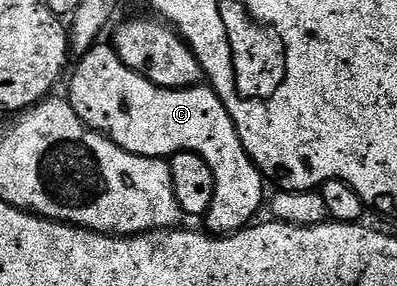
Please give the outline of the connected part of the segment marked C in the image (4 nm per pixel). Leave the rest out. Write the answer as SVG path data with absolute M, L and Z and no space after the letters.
M109 44L92 46L86 54L80 55L77 67L74 65L73 79L69 82L67 100L84 126L99 134L108 136L119 148L129 154L138 154L141 158L170 159L174 154L194 154L199 156L211 168L215 176L215 196L204 219L204 229L213 236L236 234L246 229L266 205L267 179L261 169L247 156L239 140L239 132L231 120L225 105L208 85L198 84L188 90L164 90L153 82L148 82L141 74L135 73L121 62L121 57Z

